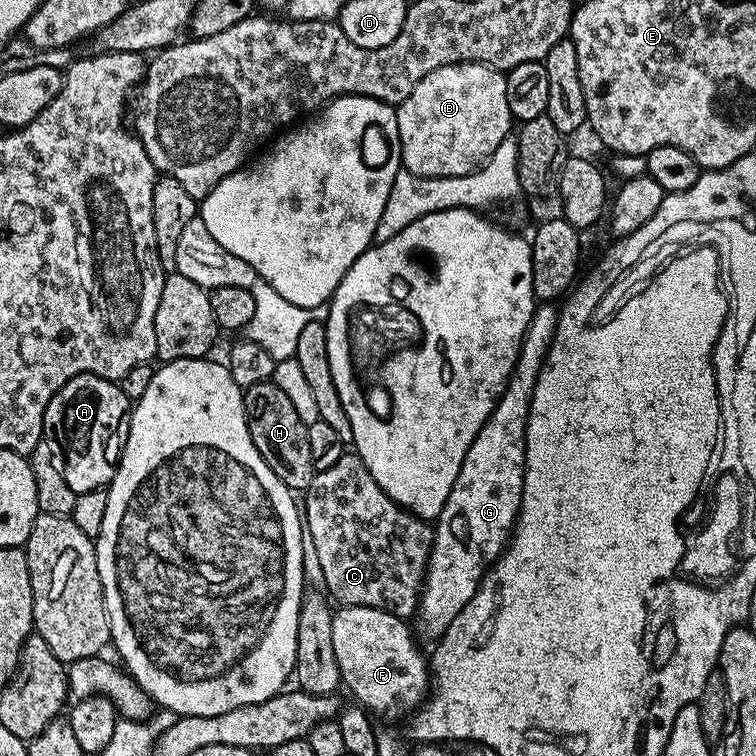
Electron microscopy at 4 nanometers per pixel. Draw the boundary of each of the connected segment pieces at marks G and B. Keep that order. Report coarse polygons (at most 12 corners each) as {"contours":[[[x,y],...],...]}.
{"contours":[[[537,307],[470,442],[414,617],[439,641],[503,556],[524,489],[528,407],[552,345]],[[442,66],[396,108],[403,171],[465,176],[509,139],[506,75]]]}

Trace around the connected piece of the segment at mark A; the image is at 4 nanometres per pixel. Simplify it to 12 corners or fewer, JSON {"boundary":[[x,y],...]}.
{"boundary":[[89,372],[50,398],[44,426],[79,494],[112,483],[130,401]]}

